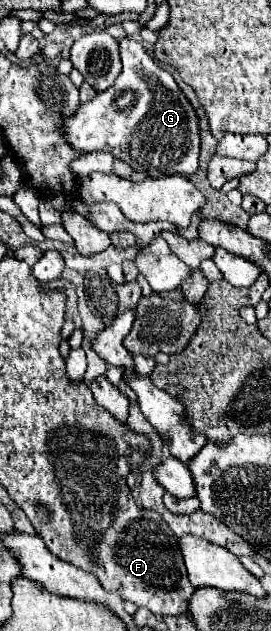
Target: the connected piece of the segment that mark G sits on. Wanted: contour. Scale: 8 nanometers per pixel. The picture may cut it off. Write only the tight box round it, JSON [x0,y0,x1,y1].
[64,37,200,179]

